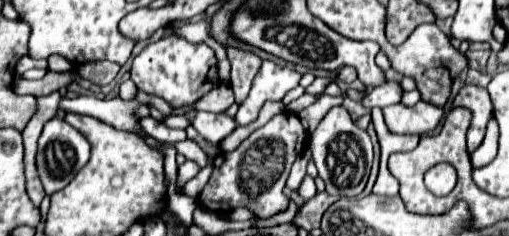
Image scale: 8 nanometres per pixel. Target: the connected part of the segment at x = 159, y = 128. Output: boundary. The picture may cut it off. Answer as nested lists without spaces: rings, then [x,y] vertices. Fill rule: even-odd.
[[[141,118],[141,126],[145,130],[147,136],[159,140],[159,142],[167,142],[167,144],[175,144],[175,142],[181,142],[187,138],[185,130],[175,130],[175,128],[169,128],[165,126],[163,122],[157,122],[155,118]]]

